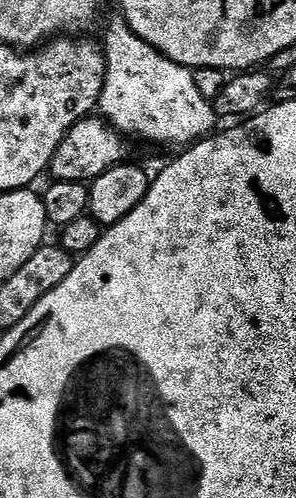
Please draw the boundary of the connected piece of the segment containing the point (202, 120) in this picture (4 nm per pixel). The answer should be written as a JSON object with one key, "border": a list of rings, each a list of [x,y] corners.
{"border":[[[116,18],[110,21],[109,28],[105,31],[105,39],[103,38],[105,84],[99,100],[100,118],[130,140],[142,139],[145,143],[158,143],[161,147],[185,149],[214,134],[216,127],[213,126],[219,122],[219,116],[212,102],[203,97],[203,93],[199,93],[193,71],[171,61],[163,53],[156,51],[150,43],[140,39],[124,18]]]}

